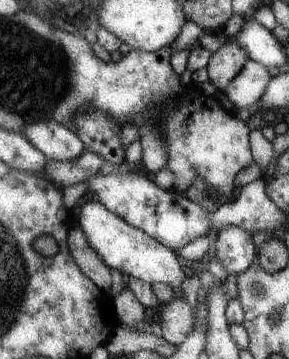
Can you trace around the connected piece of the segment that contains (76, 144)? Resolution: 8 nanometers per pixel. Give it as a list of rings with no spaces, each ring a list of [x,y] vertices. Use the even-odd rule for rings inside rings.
[[[55,121],[31,123],[20,134],[51,161],[69,161],[84,152],[76,133]]]

